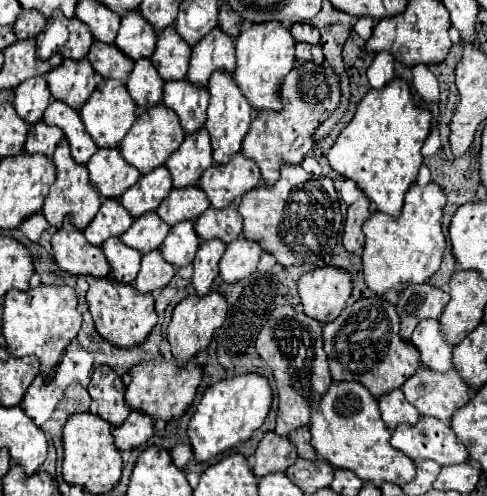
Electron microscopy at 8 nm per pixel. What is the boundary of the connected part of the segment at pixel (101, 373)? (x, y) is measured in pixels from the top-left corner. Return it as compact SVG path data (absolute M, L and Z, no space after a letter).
M98 366L94 370L88 392L98 402L98 416L112 426L120 426L128 418L130 406L124 400L124 382L110 366Z

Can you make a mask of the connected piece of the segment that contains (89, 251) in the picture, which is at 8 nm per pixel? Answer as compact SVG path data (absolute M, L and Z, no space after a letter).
M66 220L52 236L52 250L56 264L70 274L108 276L110 266L100 246L90 244L84 232Z

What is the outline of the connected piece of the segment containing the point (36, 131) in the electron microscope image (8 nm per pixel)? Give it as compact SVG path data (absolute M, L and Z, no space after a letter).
M38 120L36 124L30 126L28 138L26 138L26 154L46 154L48 158L52 158L56 144L60 142L60 138L64 136L64 132L58 126L50 126L44 120Z

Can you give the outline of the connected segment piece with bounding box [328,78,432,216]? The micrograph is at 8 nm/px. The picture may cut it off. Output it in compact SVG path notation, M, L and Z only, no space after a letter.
M394 78L380 90L368 90L356 108L354 118L330 148L328 162L338 174L352 178L378 210L398 216L404 204L404 194L418 176L422 164L420 148L430 126L432 112L424 104L418 104L404 78Z

